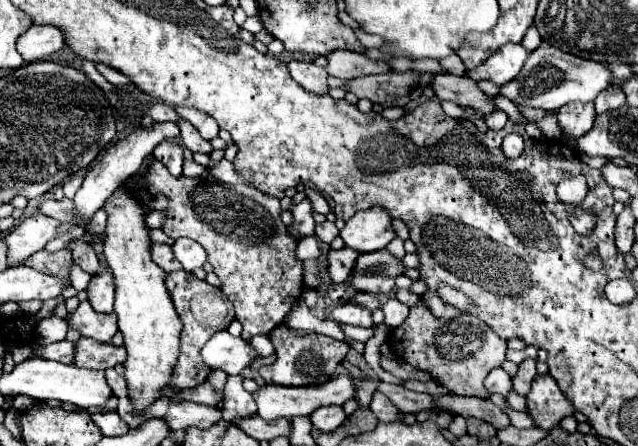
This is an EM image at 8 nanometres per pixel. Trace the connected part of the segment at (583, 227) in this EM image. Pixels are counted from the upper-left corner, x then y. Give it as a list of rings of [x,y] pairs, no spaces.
[[[576,208],[574,212],[570,212],[568,214],[568,218],[570,218],[570,224],[574,226],[574,230],[578,232],[578,234],[588,234],[594,226],[596,226],[596,214],[594,212],[590,212],[590,210],[584,210],[584,208]]]

